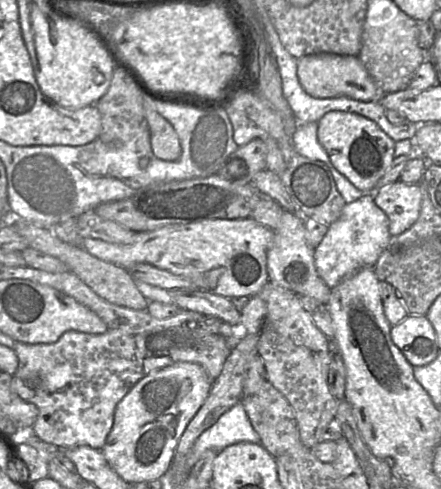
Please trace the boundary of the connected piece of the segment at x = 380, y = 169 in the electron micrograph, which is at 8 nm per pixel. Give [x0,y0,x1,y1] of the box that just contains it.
[317,113,395,193]

